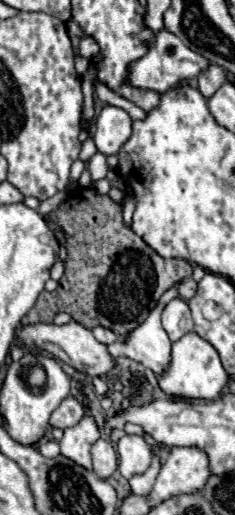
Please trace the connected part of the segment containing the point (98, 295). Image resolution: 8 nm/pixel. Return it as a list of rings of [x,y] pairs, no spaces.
[[[80,188],[70,194],[68,202],[50,212],[50,220],[66,232],[68,244],[72,244],[66,246],[66,270],[54,292],[42,292],[38,296],[36,306],[24,316],[22,324],[50,324],[58,312],[68,312],[72,320],[88,330],[102,326],[124,336],[148,318],[148,312],[156,308],[168,288],[192,276],[192,268],[186,260],[162,258],[124,226],[122,208],[116,206],[110,196],[98,196],[94,188]]]

